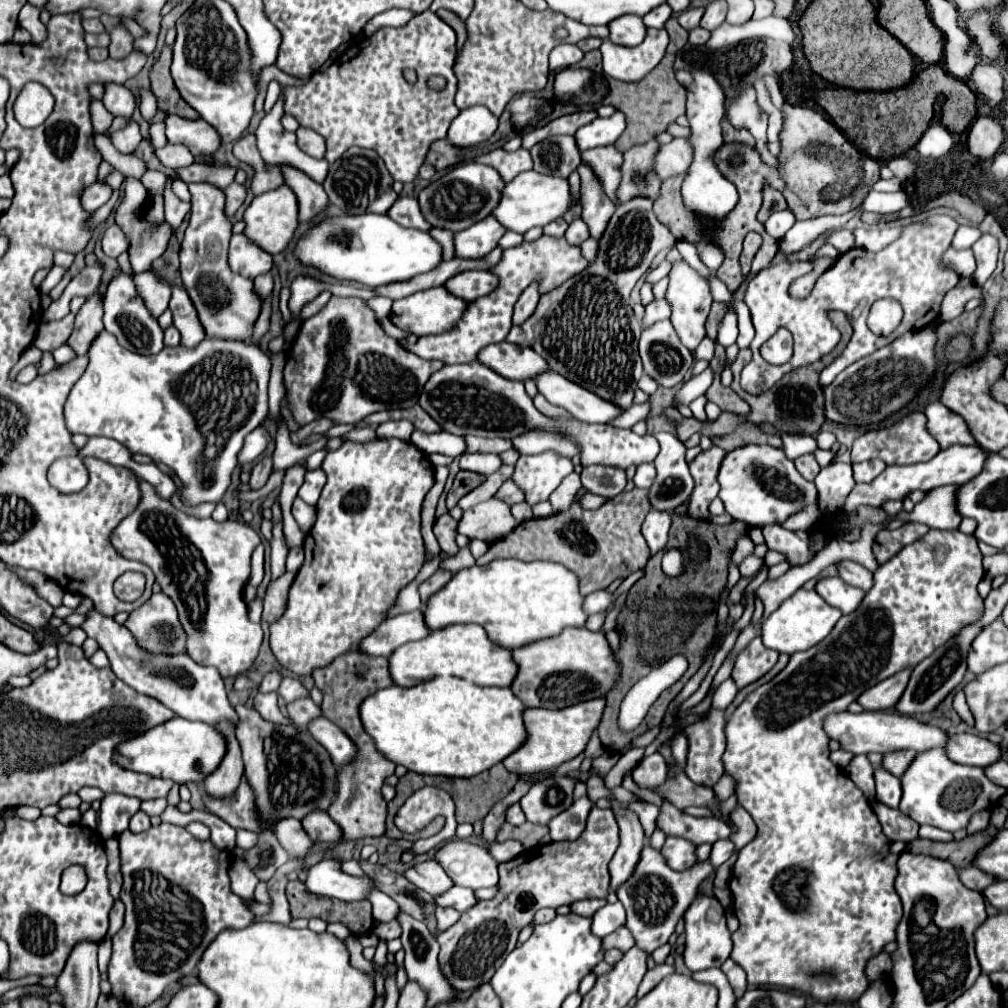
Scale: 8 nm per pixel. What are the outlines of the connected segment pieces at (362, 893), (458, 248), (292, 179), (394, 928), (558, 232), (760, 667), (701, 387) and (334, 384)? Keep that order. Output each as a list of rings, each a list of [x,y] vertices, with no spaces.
[[[323,859],[307,871],[305,887],[313,895],[333,897],[341,901],[361,901],[367,897],[367,891],[373,887],[369,877],[357,879],[341,871],[341,863],[335,859]]]
[[[485,217],[481,219],[481,223],[473,223],[473,227],[453,235],[455,257],[483,259],[493,247],[497,247],[503,233],[505,227],[497,219]]]
[[[277,165],[277,167],[285,179],[285,185],[289,185],[297,197],[301,221],[311,223],[315,215],[323,213],[323,209],[327,207],[327,201],[329,201],[323,191],[323,185],[315,183],[309,175],[305,175],[303,171],[299,171],[291,165],[285,165],[285,167]]]
[[[393,919],[393,921],[389,921],[389,923],[375,923],[373,933],[375,933],[379,939],[391,941],[391,939],[397,939],[397,937],[401,935],[401,927],[399,927],[397,919]]]
[[[561,217],[561,219],[553,219],[553,223],[547,223],[543,227],[543,233],[551,235],[551,237],[563,237],[565,229],[567,229],[567,221]]]
[[[755,637],[735,659],[735,667],[731,677],[735,679],[737,687],[745,687],[753,681],[757,681],[759,677],[763,677],[775,663],[777,663],[779,653],[777,651],[769,651],[759,637]]]
[[[707,369],[707,371],[701,373],[701,375],[691,377],[691,379],[685,381],[683,387],[677,391],[675,401],[673,401],[673,407],[677,407],[677,405],[689,405],[693,399],[697,399],[699,395],[703,395],[711,383],[713,383],[713,371],[711,371],[711,369]]]
[[[331,297],[329,303],[313,317],[301,323],[293,347],[287,351],[285,387],[287,407],[297,425],[307,425],[315,419],[331,419],[339,423],[359,423],[363,417],[385,409],[409,409],[417,403],[429,375],[441,369],[441,361],[425,361],[411,351],[405,351],[393,337],[387,337],[375,321],[375,313],[359,297]]]

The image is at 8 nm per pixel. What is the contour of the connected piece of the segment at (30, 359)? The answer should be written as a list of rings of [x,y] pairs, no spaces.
[[[30,345],[21,355],[19,361],[15,364],[15,366],[10,371],[10,379],[12,381],[15,380],[16,375],[20,372],[20,370],[29,364],[38,364],[40,363],[42,358],[42,351],[35,347],[35,345]]]

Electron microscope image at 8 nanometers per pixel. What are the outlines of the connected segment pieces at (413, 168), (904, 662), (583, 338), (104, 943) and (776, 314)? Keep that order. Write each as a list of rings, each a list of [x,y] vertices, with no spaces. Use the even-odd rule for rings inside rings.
[[[423,11],[401,29],[383,27],[371,37],[357,39],[305,85],[283,87],[283,107],[299,125],[317,131],[325,139],[325,159],[329,163],[337,161],[349,147],[367,147],[379,153],[395,181],[411,183],[417,179],[431,143],[447,137],[447,129],[459,113],[453,103],[457,89],[451,69],[455,53],[455,31],[433,11]],[[405,67],[417,71],[415,85],[403,79]],[[435,75],[447,79],[443,91],[427,85],[429,77]]]
[[[931,529],[921,541],[915,541],[915,543],[907,545],[901,553],[897,553],[891,561],[887,561],[885,565],[881,565],[875,571],[875,575],[873,575],[875,585],[865,595],[865,599],[861,601],[861,605],[857,607],[855,613],[843,615],[837,621],[837,625],[833,627],[833,631],[821,643],[817,643],[817,647],[813,647],[813,651],[801,651],[797,655],[791,655],[787,667],[779,675],[775,675],[769,683],[751,691],[745,697],[745,701],[727,717],[727,723],[725,723],[727,747],[725,747],[725,753],[723,753],[725,775],[735,779],[737,805],[747,809],[749,815],[753,817],[755,825],[757,825],[755,839],[739,851],[739,859],[735,863],[735,869],[733,869],[733,881],[729,883],[731,893],[733,893],[733,909],[735,909],[735,915],[739,919],[739,929],[731,935],[731,939],[733,939],[731,959],[745,969],[747,981],[751,985],[777,985],[777,987],[797,989],[797,991],[803,991],[805,995],[817,997],[819,1001],[825,1001],[825,1003],[829,1003],[829,1001],[853,1001],[853,1003],[857,1003],[859,997],[869,987],[869,981],[865,977],[867,959],[881,953],[883,945],[887,945],[889,941],[895,941],[895,927],[897,927],[897,923],[901,919],[901,913],[903,913],[901,911],[901,899],[899,899],[899,895],[893,887],[895,877],[897,877],[897,855],[893,855],[889,851],[889,839],[883,835],[879,819],[871,811],[863,793],[857,789],[857,785],[847,775],[843,775],[829,761],[829,747],[827,747],[829,737],[823,731],[823,719],[831,713],[845,711],[847,705],[853,703],[863,691],[867,691],[869,687],[877,685],[879,681],[895,675],[903,667],[915,667],[925,657],[929,657],[937,647],[941,647],[945,641],[949,641],[953,635],[957,635],[957,631],[961,631],[969,623],[975,623],[981,617],[983,599],[977,593],[977,583],[985,575],[981,559],[983,559],[983,555],[981,555],[981,551],[977,547],[977,539],[973,539],[973,535],[965,535],[961,531]]]
[[[637,197],[617,205],[607,233],[599,241],[597,259],[583,273],[569,279],[559,289],[543,295],[535,313],[521,327],[513,327],[507,341],[521,347],[531,347],[549,363],[549,369],[565,375],[569,381],[589,391],[595,391],[601,399],[609,399],[611,403],[617,403],[617,407],[629,409],[637,381],[643,375],[641,357],[637,351],[641,325],[635,321],[629,305],[629,293],[639,277],[647,273],[653,257],[663,247],[673,245],[673,241],[675,237],[671,231],[655,217],[653,201],[649,197]]]
[[[105,937],[99,941],[99,971],[105,975],[111,959],[111,937]]]
[[[937,217],[927,223],[905,225],[899,239],[889,243],[885,249],[881,249],[877,253],[871,253],[865,249],[851,249],[851,251],[843,253],[837,259],[837,263],[819,277],[811,295],[801,301],[791,299],[787,295],[787,289],[793,279],[809,273],[807,261],[781,261],[777,265],[761,269],[753,279],[747,281],[747,291],[743,297],[745,305],[751,311],[751,321],[755,327],[755,339],[751,343],[753,359],[741,371],[743,391],[755,395],[761,389],[761,387],[757,387],[759,377],[765,379],[765,387],[771,387],[785,373],[799,369],[803,365],[815,363],[817,359],[827,355],[839,343],[839,331],[829,321],[828,312],[830,310],[843,311],[849,317],[851,327],[853,327],[853,337],[851,337],[851,343],[845,347],[845,351],[829,367],[825,367],[821,371],[821,379],[819,379],[821,387],[827,387],[845,367],[849,367],[857,359],[867,357],[873,351],[893,343],[897,337],[901,337],[907,331],[917,331],[917,329],[923,329],[929,323],[933,323],[937,317],[937,309],[939,309],[937,305],[941,305],[941,299],[945,297],[945,293],[959,283],[957,273],[947,271],[939,265],[943,251],[951,245],[955,229],[957,229],[957,225],[953,219]],[[879,297],[891,297],[891,299],[899,301],[903,307],[901,325],[889,337],[873,335],[865,323],[873,301],[877,301]],[[779,327],[785,327],[792,333],[793,357],[783,365],[771,365],[761,357],[759,349],[767,339],[771,339],[777,333]]]

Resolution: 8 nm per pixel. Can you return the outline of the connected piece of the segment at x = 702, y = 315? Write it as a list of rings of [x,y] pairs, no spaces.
[[[685,261],[675,263],[669,273],[669,287],[667,287],[665,299],[671,305],[673,329],[677,331],[681,343],[693,351],[705,337],[705,319],[707,319],[711,303],[713,303],[713,297],[709,291],[709,281],[705,277],[701,277],[695,269],[691,269]]]

